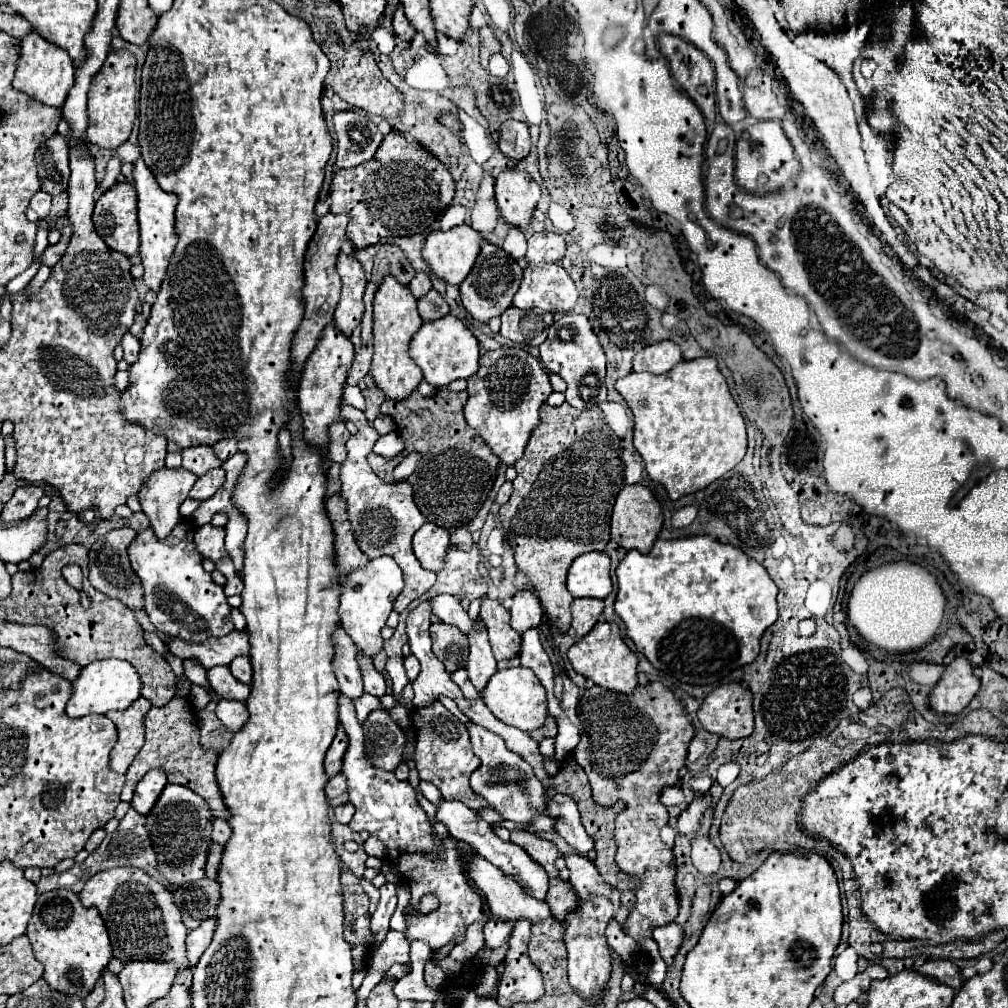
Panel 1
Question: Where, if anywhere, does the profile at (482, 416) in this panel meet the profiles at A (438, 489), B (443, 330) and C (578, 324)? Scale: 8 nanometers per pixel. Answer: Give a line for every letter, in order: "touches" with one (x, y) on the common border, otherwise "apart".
A: touches (475, 430)
B: touches (477, 369)
C: touches (543, 364)

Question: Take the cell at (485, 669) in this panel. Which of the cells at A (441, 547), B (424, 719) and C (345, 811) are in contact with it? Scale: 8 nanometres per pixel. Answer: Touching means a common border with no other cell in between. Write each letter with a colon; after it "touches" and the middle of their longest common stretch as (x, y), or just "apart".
A: apart
B: apart
C: apart

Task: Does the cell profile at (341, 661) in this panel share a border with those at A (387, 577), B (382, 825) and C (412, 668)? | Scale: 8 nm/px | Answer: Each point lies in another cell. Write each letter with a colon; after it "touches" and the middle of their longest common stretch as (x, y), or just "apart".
A: touches (350, 637)
B: touches (345, 695)
C: apart

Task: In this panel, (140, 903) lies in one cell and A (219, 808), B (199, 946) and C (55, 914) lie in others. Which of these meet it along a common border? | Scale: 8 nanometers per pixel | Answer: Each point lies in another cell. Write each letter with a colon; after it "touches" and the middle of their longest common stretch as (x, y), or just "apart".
A: apart
B: touches (186, 950)
C: touches (101, 918)

